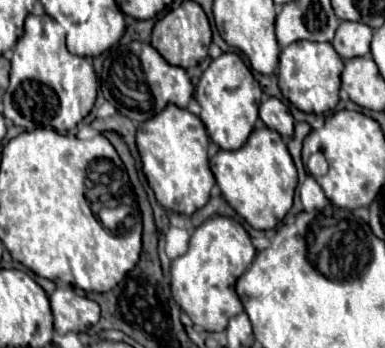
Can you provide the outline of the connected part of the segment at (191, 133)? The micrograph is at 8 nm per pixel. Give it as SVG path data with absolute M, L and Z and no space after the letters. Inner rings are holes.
M167 105L159 115L137 127L135 139L143 163L143 173L163 209L179 215L193 215L207 205L215 177L207 161L209 137L197 115L189 113L187 109Z

